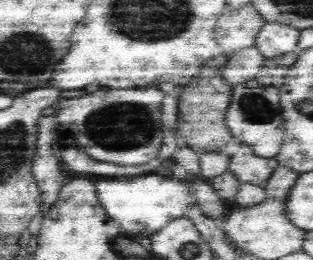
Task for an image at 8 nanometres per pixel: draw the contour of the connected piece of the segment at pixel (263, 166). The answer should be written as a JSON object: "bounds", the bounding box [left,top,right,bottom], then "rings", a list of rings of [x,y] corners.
{"bounds":[228,145,278,188],"rings":[[[240,145],[236,149],[236,153],[230,156],[228,172],[234,174],[240,184],[254,183],[254,185],[260,185],[263,188],[270,188],[264,187],[264,185],[270,179],[274,167],[278,164],[276,158],[264,159],[258,157],[250,151],[250,147]]]}

